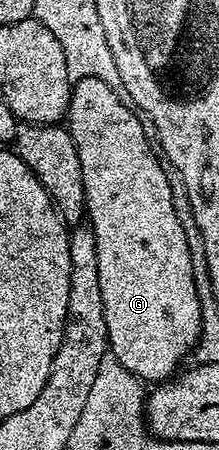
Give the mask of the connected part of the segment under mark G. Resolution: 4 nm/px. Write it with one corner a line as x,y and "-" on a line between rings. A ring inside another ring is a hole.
84,78
72,86
69,95
67,128
71,139
75,143
75,151
79,151
79,167
83,167
85,208
88,224
95,235
95,251
99,259
99,291
103,291
103,307
107,319
109,349
112,351
113,356
123,363
123,367
127,367
127,371
131,371
141,378
142,382
150,383
149,381
153,381
152,383
160,383
170,380
182,368
181,360
188,353
190,356
194,352
201,334
201,308
199,307
199,295
195,291
195,279
191,267
191,255
187,247
187,235
179,223
179,215
175,215
175,203
171,203
171,183
167,183
167,176
164,175
163,168
160,166
162,158
159,156
154,142
144,135
141,117
130,108
126,98
114,86
108,85
101,79

